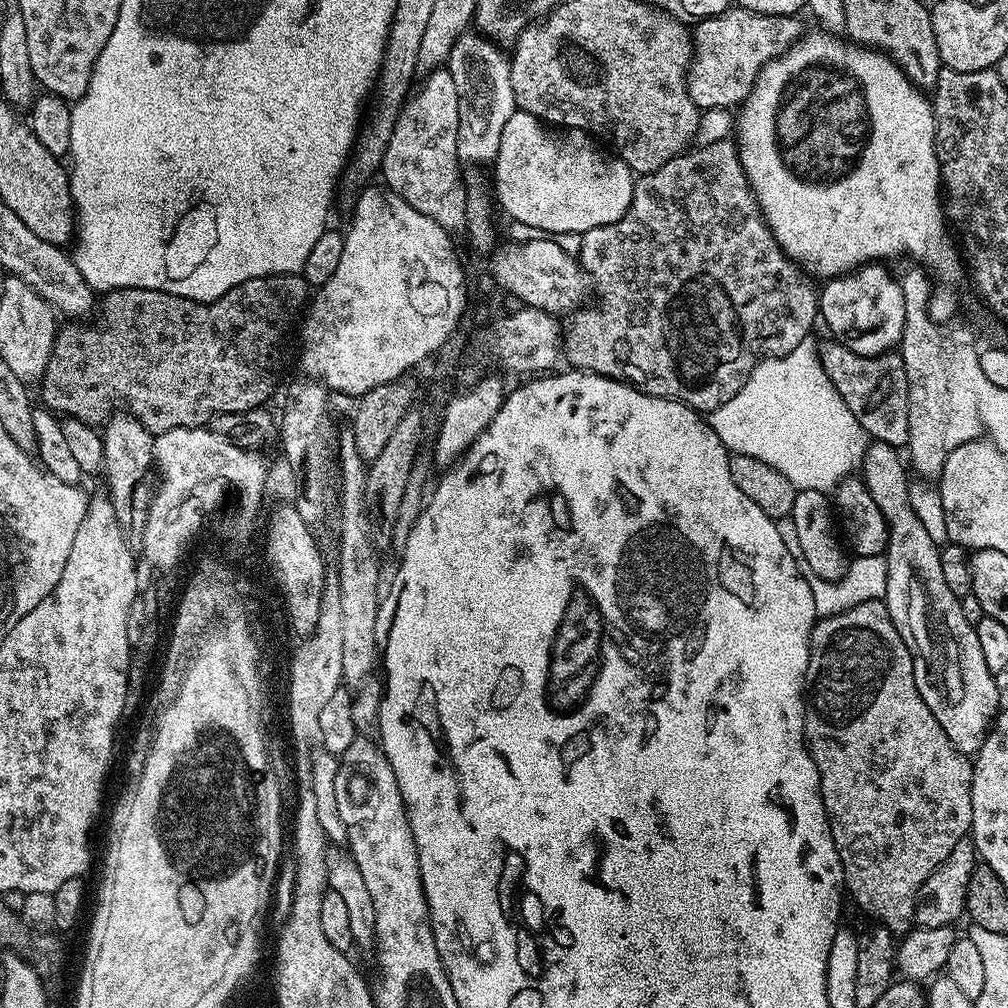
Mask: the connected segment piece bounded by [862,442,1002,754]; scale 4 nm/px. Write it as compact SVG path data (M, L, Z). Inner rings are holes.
M879 442L869 443L862 465L862 479L866 490L870 490L870 498L878 502L878 510L882 510L884 521L888 523L888 577L883 602L890 610L890 618L898 634L902 634L902 642L906 642L912 655L914 682L918 686L918 694L922 694L922 702L930 706L930 714L938 718L938 726L946 730L946 738L950 738L959 752L975 754L988 736L988 729L992 727L1002 707L1000 688L996 685L997 677L986 668L975 623L968 621L968 616L960 605L963 604L961 597L956 596L950 586L946 586L940 561L941 545L936 544L930 534L926 534L926 526L922 526L912 508L908 476L910 477L910 472L906 467L905 457L897 449Z

